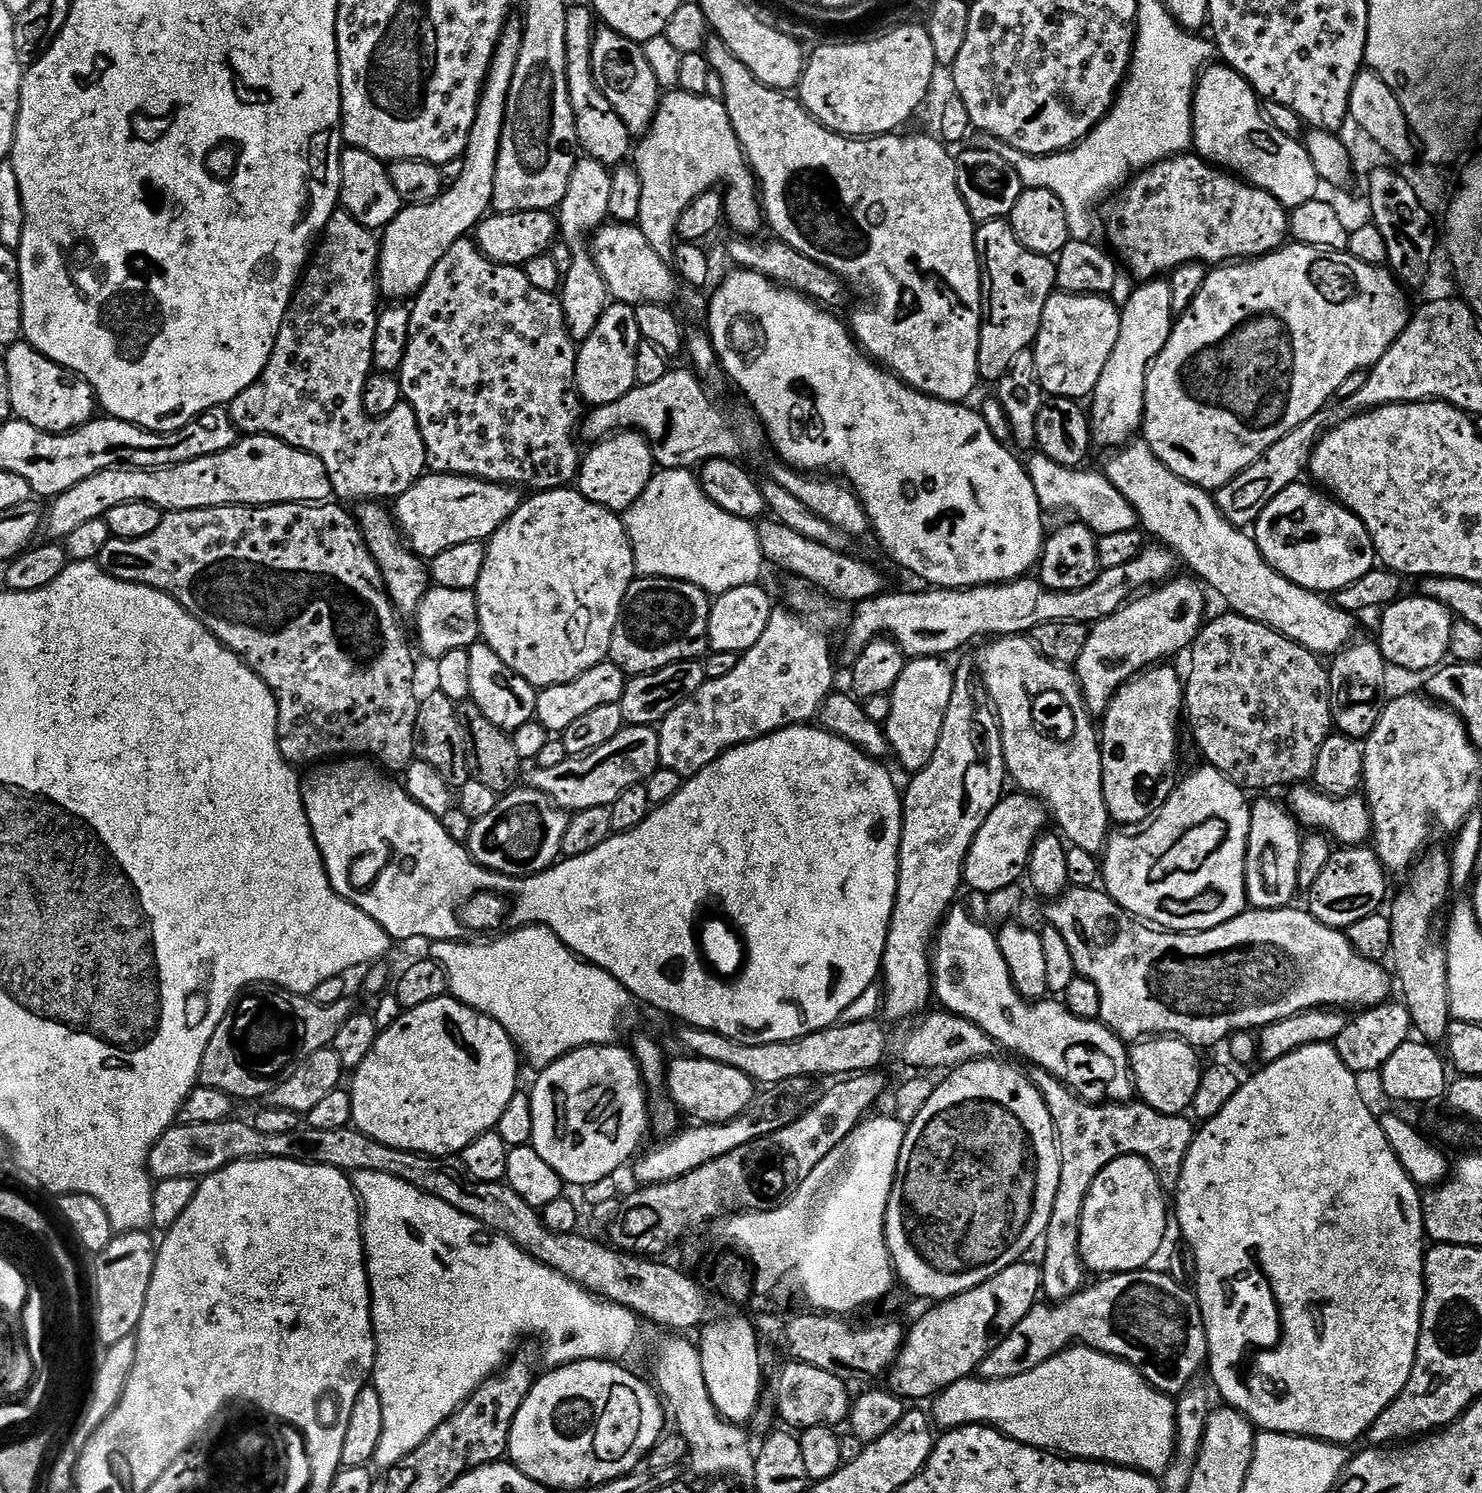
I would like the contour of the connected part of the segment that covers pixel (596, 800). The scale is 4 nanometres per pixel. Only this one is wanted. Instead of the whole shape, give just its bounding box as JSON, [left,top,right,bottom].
[526,726,660,814]

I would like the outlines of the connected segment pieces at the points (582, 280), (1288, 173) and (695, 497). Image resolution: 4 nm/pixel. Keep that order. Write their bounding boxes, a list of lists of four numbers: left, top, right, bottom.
[[557,156,612,342],[1192,62,1322,210],[622,468,766,597]]

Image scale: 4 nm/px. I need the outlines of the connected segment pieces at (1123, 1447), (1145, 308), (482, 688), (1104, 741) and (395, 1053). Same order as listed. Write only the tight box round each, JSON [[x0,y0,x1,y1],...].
[[930,1346,1176,1474],[1090,278,1174,450],[468,642,537,734],[1098,666,1185,824],[350,995,522,1156]]

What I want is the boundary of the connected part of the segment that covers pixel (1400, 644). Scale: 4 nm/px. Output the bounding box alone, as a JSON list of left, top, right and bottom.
[1378,594,1454,673]

